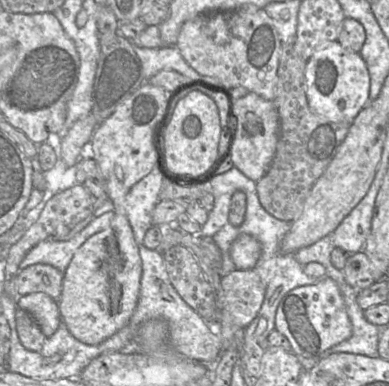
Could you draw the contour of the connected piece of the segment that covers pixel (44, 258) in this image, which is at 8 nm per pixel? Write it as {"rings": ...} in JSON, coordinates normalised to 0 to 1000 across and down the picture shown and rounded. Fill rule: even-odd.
{"rings":[[[280,547],[237,573],[188,617],[172,624],[113,622],[93,632],[62,666],[49,687],[49,702],[87,684],[123,684],[157,705],[167,705],[198,645],[237,609],[272,593],[290,562],[293,547]]]}

